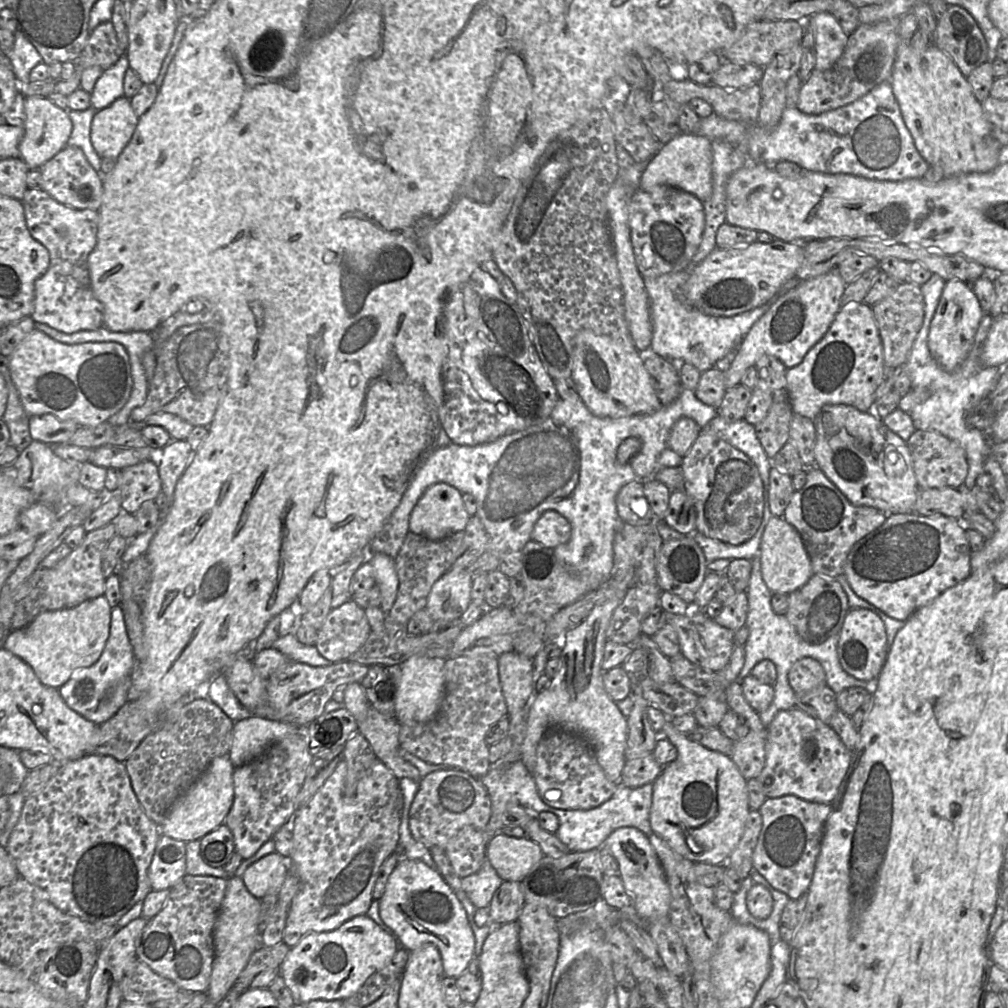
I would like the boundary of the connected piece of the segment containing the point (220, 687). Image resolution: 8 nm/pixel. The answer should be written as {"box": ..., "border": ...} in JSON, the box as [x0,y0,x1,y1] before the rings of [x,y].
{"box":[204,674,251,722],"border":[[[223,674],[216,675],[204,688],[204,696],[216,704],[234,722],[251,716],[230,689]]]}

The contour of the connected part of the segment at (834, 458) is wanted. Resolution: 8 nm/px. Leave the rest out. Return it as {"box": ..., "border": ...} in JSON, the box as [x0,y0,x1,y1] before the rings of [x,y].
{"box":[814,404,919,515],"border":[[[844,404],[825,405],[815,417],[814,424],[815,465],[853,505],[874,507],[886,515],[914,512],[919,486],[907,442],[888,429],[883,421],[873,414],[873,408],[869,412],[861,412]]]}

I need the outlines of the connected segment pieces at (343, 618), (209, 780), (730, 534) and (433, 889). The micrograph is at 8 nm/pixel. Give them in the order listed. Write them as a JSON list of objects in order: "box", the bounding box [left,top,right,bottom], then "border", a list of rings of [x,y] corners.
[{"box":[315,599,371,663],"border":[[[353,599],[331,608],[317,631],[315,646],[331,663],[347,660],[366,641],[371,632],[365,609]]]},{"box":[160,755,234,842],"border":[[[229,755],[214,758],[200,777],[172,805],[160,826],[161,833],[190,842],[200,840],[224,823],[234,799],[234,766]]]},{"box":[680,428,763,545],"border":[[[701,428],[698,438],[680,465],[683,491],[692,499],[696,509],[696,531],[724,543],[739,545],[754,536],[763,517],[763,483],[752,460],[743,452],[721,439],[712,429]]]},{"box":[379,858,475,979],"border":[[[401,858],[391,872],[379,903],[379,916],[401,948],[411,952],[424,944],[437,947],[447,977],[457,979],[474,956],[475,937],[466,912],[436,868]]]}]

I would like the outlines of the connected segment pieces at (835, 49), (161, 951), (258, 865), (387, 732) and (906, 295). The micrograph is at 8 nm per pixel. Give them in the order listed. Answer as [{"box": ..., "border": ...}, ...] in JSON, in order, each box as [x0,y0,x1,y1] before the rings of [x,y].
[{"box":[810,12,848,70],"border":[[[821,12],[811,16],[810,24],[815,38],[814,70],[828,70],[841,57],[848,36],[830,12]]]},{"box":[137,874,227,993],"border":[[[185,874],[171,889],[162,910],[144,928],[137,946],[137,958],[157,974],[173,981],[180,990],[200,993],[209,988],[214,960],[213,929],[225,896],[227,879]]]},{"box":[241,851,290,899],"border":[[[274,851],[252,863],[241,876],[250,894],[258,899],[268,893],[278,894],[290,871],[288,858]]]},{"box":[357,706,422,783],"border":[[[371,706],[366,719],[358,724],[357,732],[368,740],[376,758],[395,777],[407,777],[419,783],[422,779],[419,770],[399,755],[399,729],[400,724],[394,717],[386,716]]]},{"box":[872,281,925,369],"border":[[[910,281],[903,282],[890,296],[875,304],[872,309],[883,345],[884,364],[896,369],[905,364],[923,325],[925,303],[921,287]]]}]

